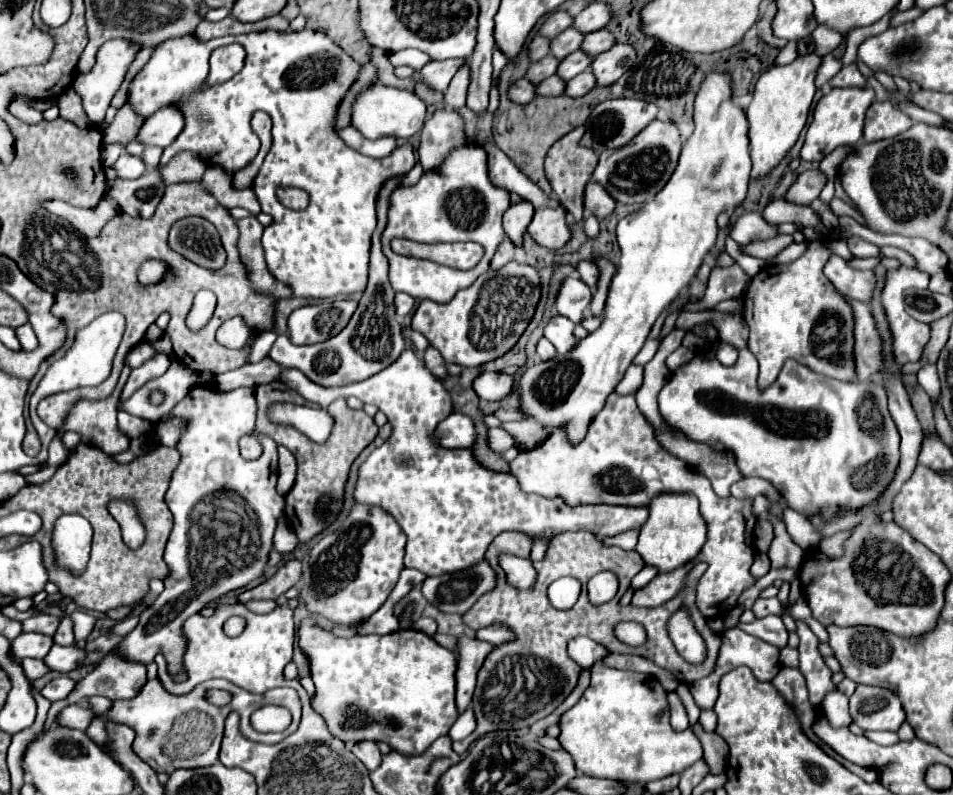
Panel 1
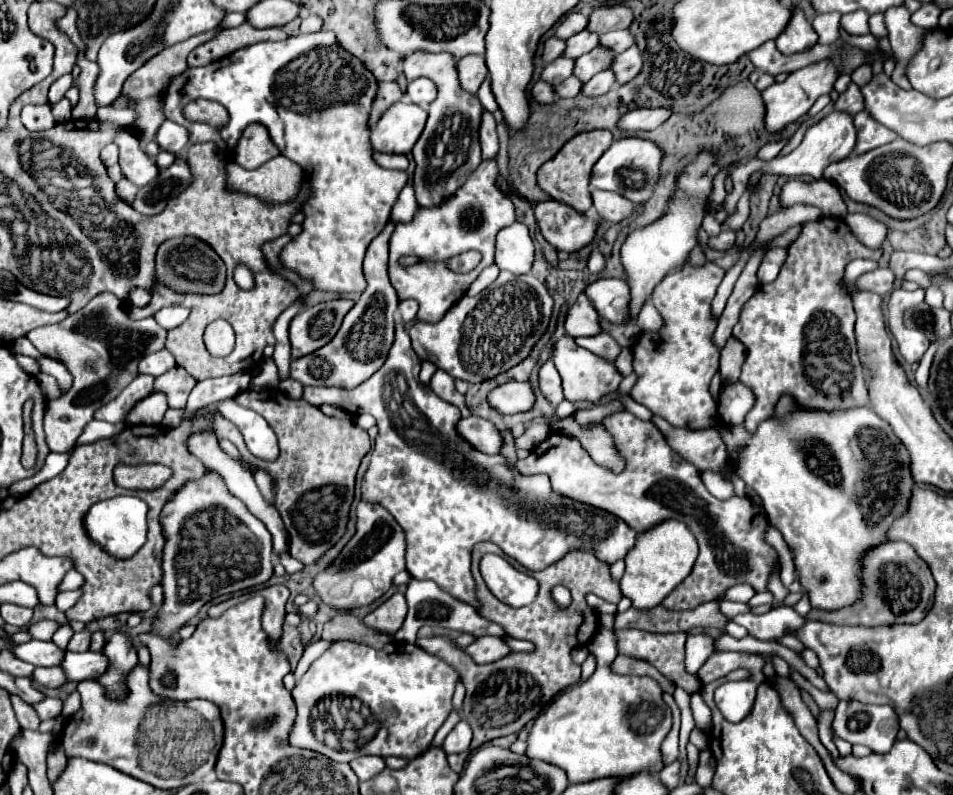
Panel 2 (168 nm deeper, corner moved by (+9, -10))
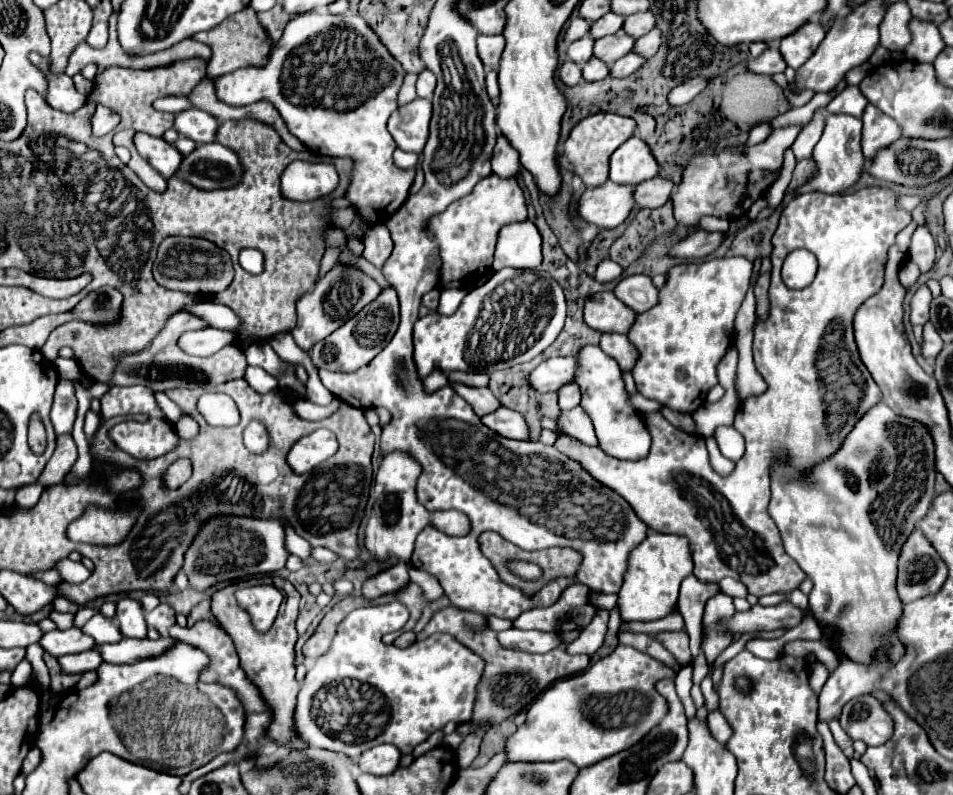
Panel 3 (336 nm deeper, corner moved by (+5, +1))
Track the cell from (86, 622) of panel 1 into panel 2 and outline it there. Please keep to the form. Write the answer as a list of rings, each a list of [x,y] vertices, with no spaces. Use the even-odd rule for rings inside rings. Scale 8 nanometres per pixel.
[[[76,632],[68,644],[70,652],[86,652],[90,648],[90,632]]]

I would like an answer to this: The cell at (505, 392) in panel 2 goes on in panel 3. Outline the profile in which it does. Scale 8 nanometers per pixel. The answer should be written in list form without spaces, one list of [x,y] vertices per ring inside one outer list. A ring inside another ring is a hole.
[[[554,357],[554,359],[542,361],[526,377],[526,381],[530,383],[530,387],[534,391],[548,393],[548,391],[556,391],[558,385],[562,385],[562,383],[564,385],[572,383],[574,369],[576,369],[576,357]]]

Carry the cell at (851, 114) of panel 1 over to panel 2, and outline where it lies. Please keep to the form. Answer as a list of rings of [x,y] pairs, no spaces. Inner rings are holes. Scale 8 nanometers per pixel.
[[[830,112],[828,116],[824,116],[820,122],[816,122],[814,126],[810,126],[806,130],[806,136],[802,140],[802,144],[798,148],[794,148],[790,154],[774,158],[770,162],[762,162],[762,160],[748,160],[744,164],[740,164],[738,170],[732,172],[733,188],[732,192],[726,196],[724,200],[724,208],[728,214],[733,214],[736,211],[736,205],[740,200],[740,196],[744,193],[744,186],[748,184],[748,176],[754,172],[762,172],[762,174],[778,174],[778,176],[812,176],[812,178],[822,178],[824,168],[844,160],[852,154],[856,144],[856,128],[852,124],[852,118],[844,112]]]

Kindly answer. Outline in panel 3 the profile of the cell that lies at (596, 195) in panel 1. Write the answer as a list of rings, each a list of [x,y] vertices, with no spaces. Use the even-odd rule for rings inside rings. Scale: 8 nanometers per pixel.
[[[660,177],[642,181],[634,187],[634,203],[638,207],[662,207],[670,197],[672,187],[672,181],[664,181]]]

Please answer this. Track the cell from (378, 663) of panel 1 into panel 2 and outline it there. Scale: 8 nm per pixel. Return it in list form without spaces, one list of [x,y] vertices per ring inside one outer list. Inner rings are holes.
[[[336,640],[308,668],[292,690],[298,716],[290,730],[288,742],[294,748],[320,752],[336,762],[350,762],[358,756],[400,756],[416,758],[432,742],[438,728],[452,712],[452,696],[460,674],[436,654],[428,654],[416,644],[390,642],[382,650],[374,650],[350,640]]]

